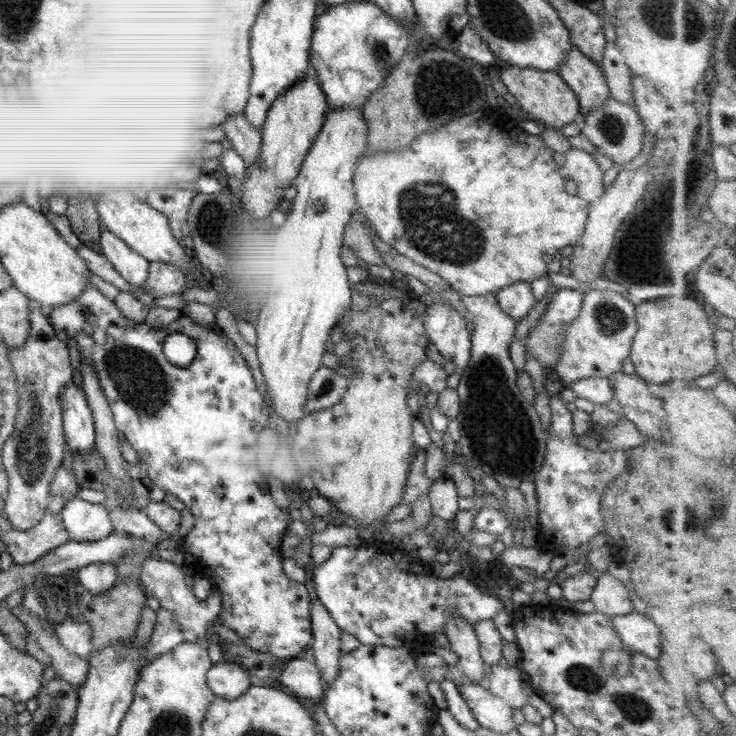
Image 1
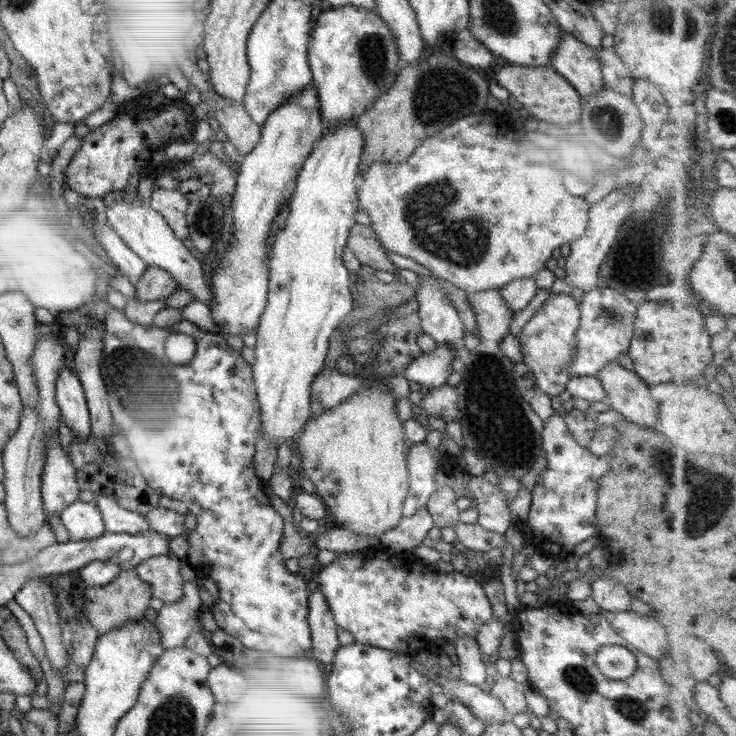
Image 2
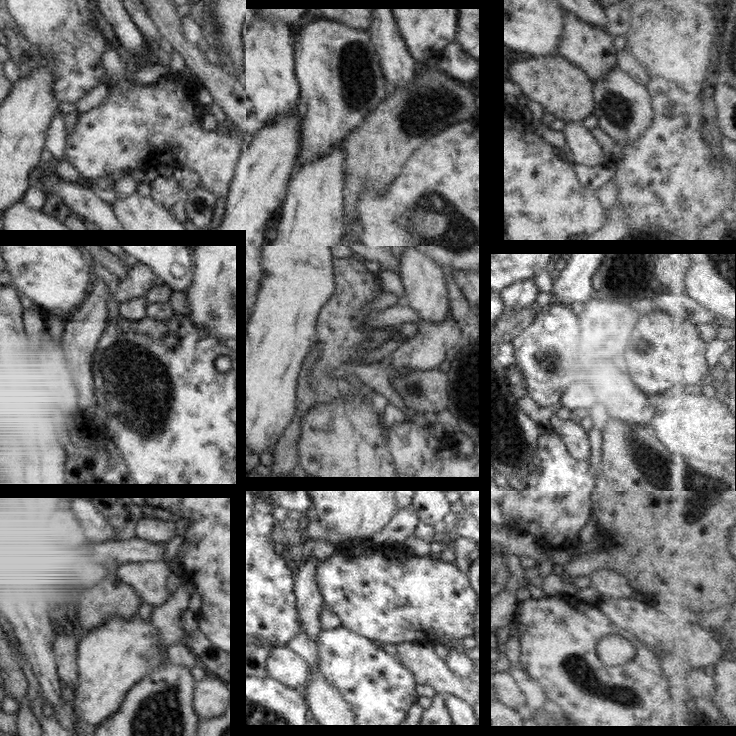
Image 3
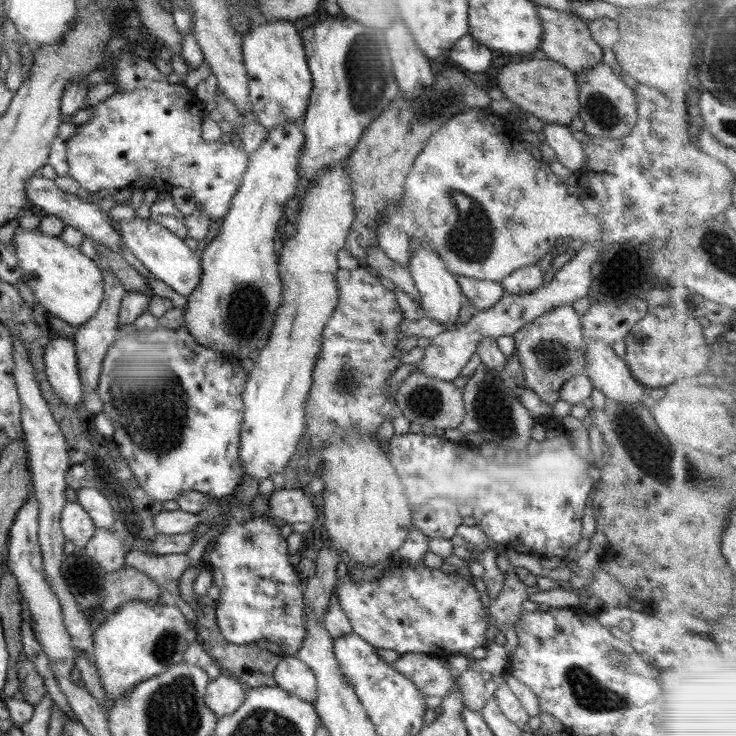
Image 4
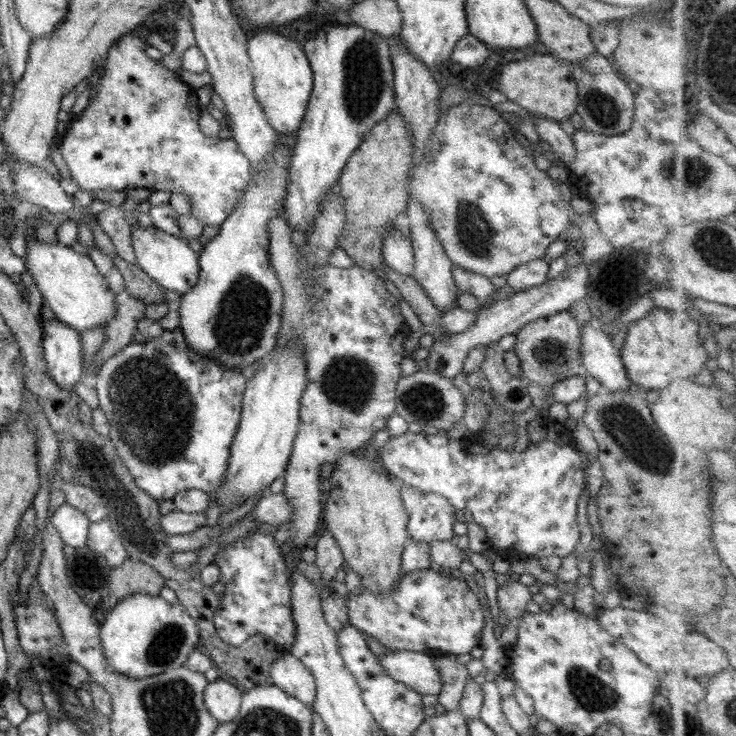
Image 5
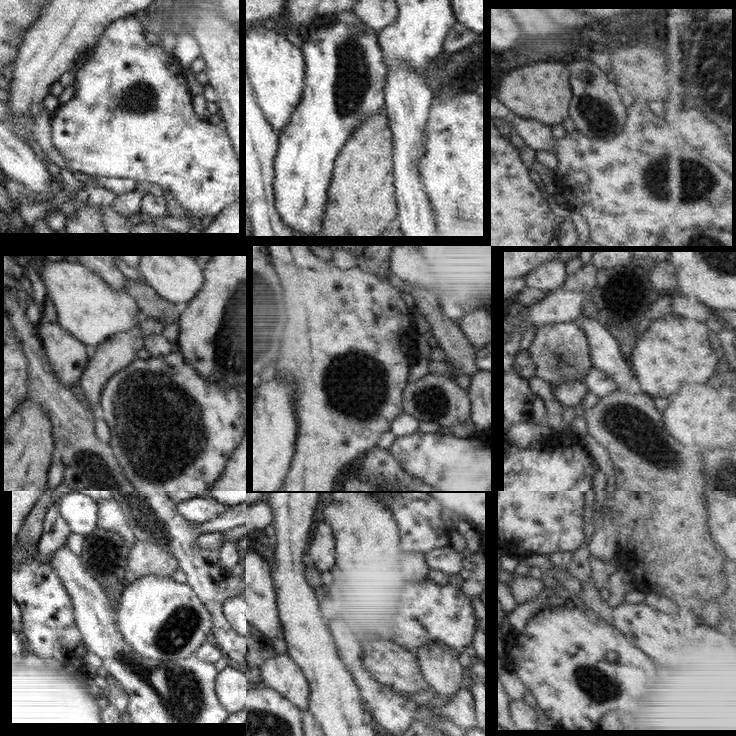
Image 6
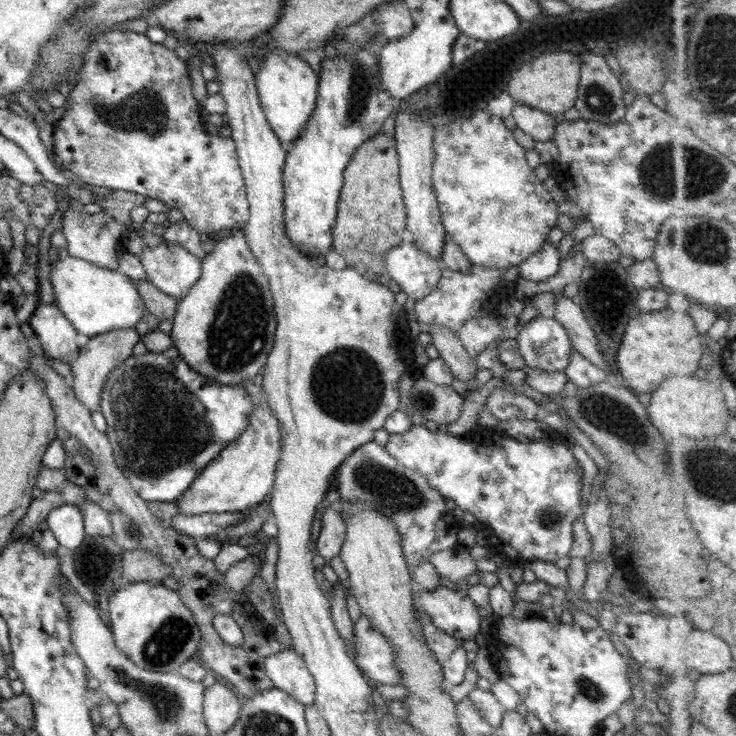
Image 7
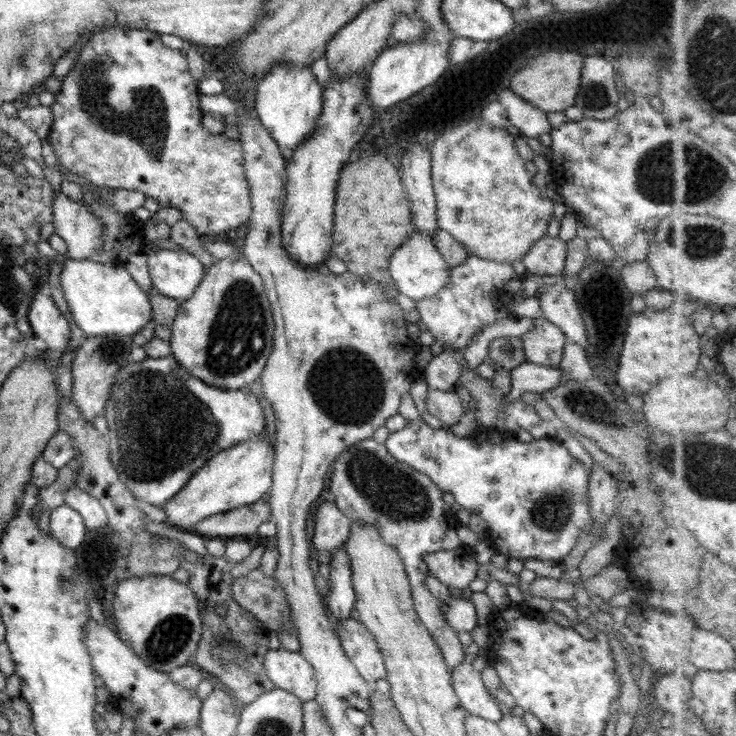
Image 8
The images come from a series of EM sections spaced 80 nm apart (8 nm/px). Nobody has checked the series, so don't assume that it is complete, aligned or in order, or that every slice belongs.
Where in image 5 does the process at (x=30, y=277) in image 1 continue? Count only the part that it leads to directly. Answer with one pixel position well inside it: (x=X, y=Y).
(x=69, y=283)

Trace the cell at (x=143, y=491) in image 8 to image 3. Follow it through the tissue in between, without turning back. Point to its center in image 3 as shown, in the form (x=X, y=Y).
(x=176, y=419)

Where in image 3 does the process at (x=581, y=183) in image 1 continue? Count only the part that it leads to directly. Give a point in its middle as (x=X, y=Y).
(x=585, y=151)

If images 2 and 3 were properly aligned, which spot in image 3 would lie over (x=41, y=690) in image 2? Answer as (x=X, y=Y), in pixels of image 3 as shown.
(x=25, y=697)

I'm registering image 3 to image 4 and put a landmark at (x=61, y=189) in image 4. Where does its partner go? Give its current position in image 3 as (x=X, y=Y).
(x=61, y=174)

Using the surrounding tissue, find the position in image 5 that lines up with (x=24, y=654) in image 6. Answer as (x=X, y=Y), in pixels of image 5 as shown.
(x=12, y=667)

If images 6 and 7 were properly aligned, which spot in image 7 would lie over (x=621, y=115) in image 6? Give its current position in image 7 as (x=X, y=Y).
(x=626, y=107)

